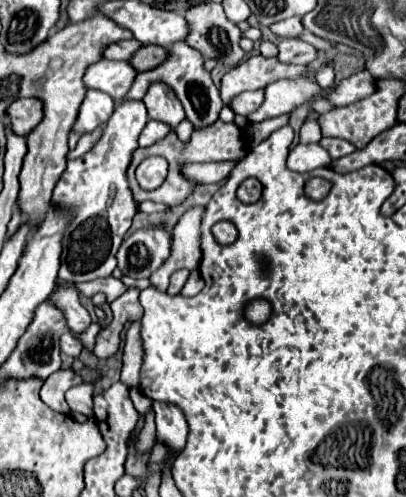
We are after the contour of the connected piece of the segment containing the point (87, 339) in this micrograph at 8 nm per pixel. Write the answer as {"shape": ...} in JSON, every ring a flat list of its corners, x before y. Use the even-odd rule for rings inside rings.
{"shape":[[91,323,90,326,82,334,73,334,73,336,78,338,83,346,92,352,94,350,96,336,100,330,101,327,98,323]]}

